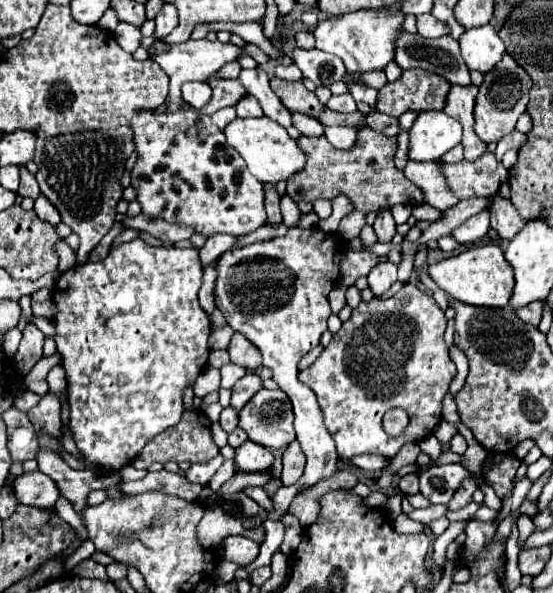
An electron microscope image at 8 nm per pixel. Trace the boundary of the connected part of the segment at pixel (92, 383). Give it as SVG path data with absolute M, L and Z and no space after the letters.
M133 239L129 243L123 243L109 251L109 255L103 261L89 261L85 265L75 265L69 271L65 271L55 287L53 287L53 301L57 303L57 315L55 315L55 327L57 327L57 351L63 357L63 369L69 383L69 405L71 405L71 431L75 437L77 447L91 447L91 457L103 457L103 469L123 469L125 465L135 459L135 455L161 431L167 427L173 427L181 415L183 415L183 387L193 385L197 375L207 365L209 349L207 349L207 337L211 333L211 323L205 311L199 307L197 291L201 287L201 275L203 267L197 255L197 249L175 249L175 247L151 247L143 239Z

